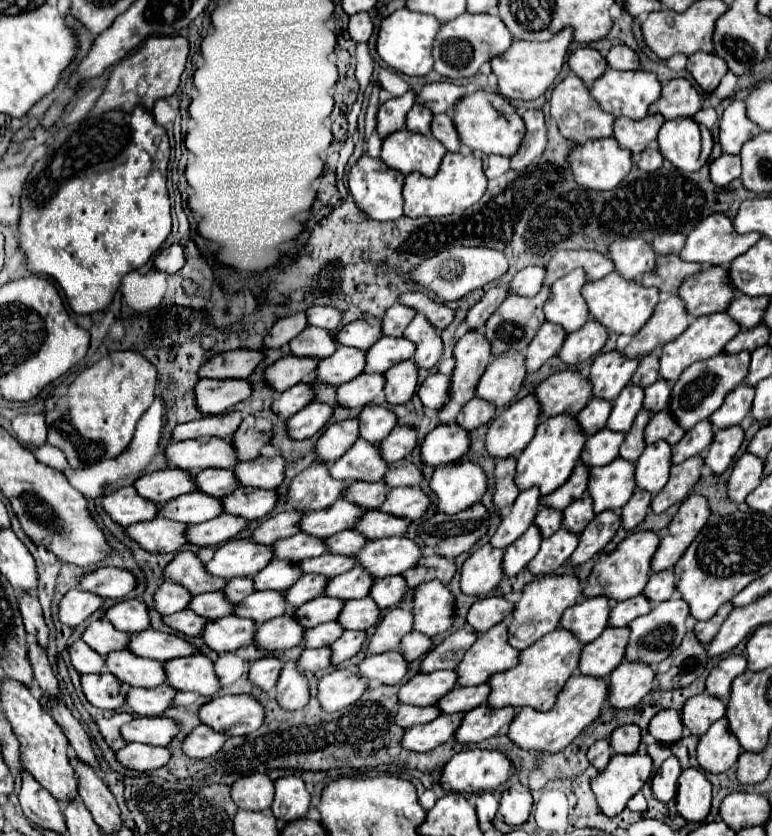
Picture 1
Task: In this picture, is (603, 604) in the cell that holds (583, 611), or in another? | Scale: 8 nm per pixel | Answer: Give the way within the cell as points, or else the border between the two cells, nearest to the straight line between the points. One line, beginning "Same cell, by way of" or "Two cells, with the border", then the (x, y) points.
Same cell, by way of (593, 606)

